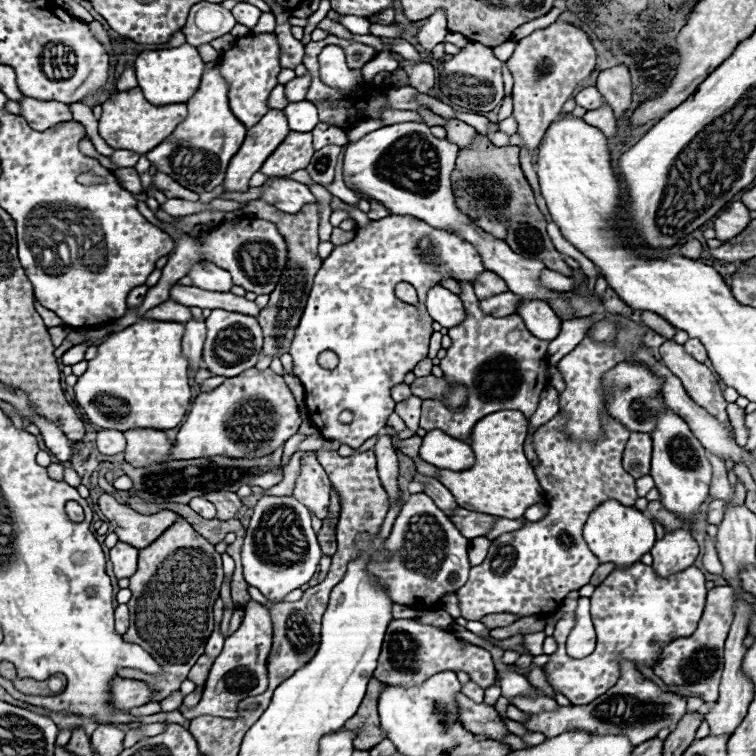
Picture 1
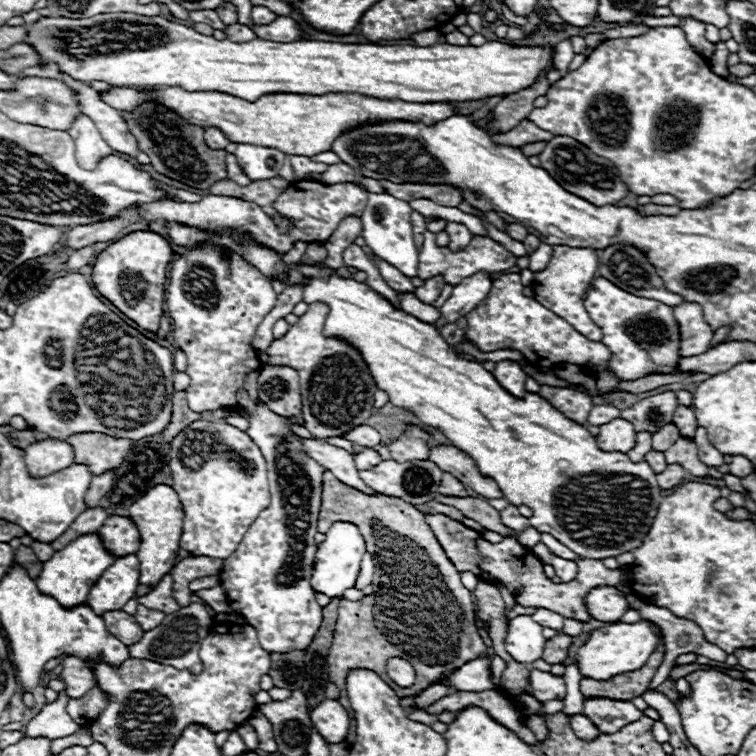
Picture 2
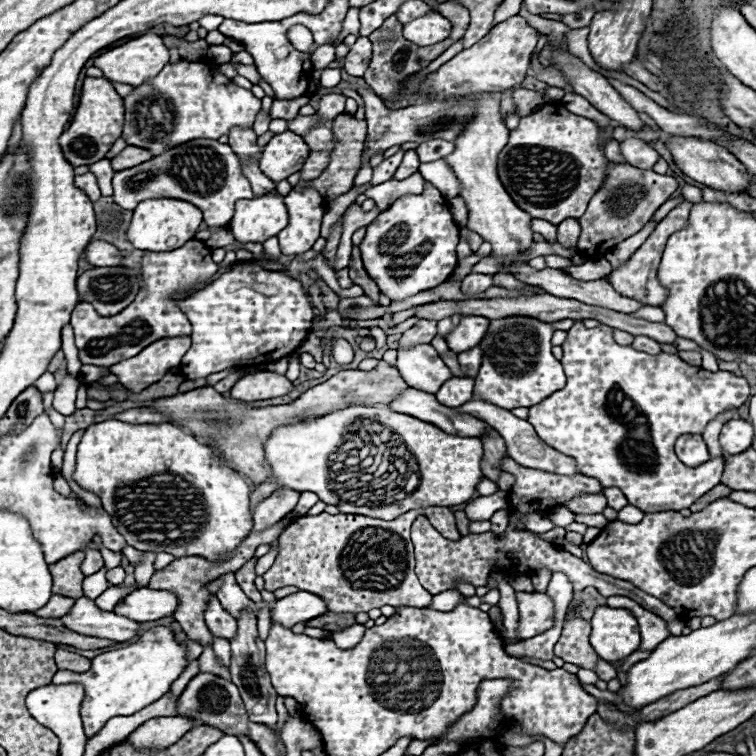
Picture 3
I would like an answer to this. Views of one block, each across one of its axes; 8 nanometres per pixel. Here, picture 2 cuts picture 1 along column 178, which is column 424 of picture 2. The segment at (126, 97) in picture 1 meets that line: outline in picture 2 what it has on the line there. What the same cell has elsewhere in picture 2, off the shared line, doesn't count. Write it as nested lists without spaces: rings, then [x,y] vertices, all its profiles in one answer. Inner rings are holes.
[[[168,86],[168,88],[160,88],[154,92],[146,92],[146,90],[138,90],[138,88],[112,88],[108,92],[100,92],[100,98],[112,106],[114,110],[126,110],[132,112],[134,108],[138,108],[142,102],[156,102],[166,106],[168,110],[174,110],[180,118],[186,118],[186,122],[202,126],[202,128],[218,128],[226,134],[226,138],[230,142],[250,142],[250,144],[258,144],[258,146],[270,146],[270,148],[278,148],[284,154],[296,154],[296,156],[314,156],[320,152],[328,152],[334,138],[340,136],[342,132],[356,128],[364,122],[380,122],[380,120],[420,120],[424,124],[436,124],[452,114],[456,114],[454,108],[450,108],[446,102],[434,102],[434,104],[414,104],[414,102],[400,102],[400,100],[378,100],[378,98],[370,98],[364,94],[322,94],[322,96],[310,96],[310,94],[266,94],[262,98],[258,98],[256,102],[248,102],[242,98],[236,98],[232,94],[224,94],[224,92],[186,92],[178,86]]]

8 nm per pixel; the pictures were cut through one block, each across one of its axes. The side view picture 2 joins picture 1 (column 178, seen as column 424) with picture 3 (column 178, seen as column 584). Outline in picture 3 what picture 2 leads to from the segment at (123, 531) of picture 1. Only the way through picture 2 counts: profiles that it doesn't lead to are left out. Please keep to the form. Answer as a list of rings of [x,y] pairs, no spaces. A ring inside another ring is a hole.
[[[186,556],[186,558],[176,558],[164,570],[154,572],[154,576],[150,580],[150,588],[168,590],[168,592],[174,592],[180,598],[180,606],[178,606],[178,610],[174,614],[174,620],[180,622],[186,636],[190,640],[198,642],[200,646],[212,646],[214,644],[214,636],[208,630],[208,626],[204,624],[204,610],[208,606],[208,598],[212,596],[208,592],[206,584],[212,582],[214,578],[218,578],[220,574],[224,574],[224,568],[220,564],[212,564],[206,558],[198,558],[198,556]]]

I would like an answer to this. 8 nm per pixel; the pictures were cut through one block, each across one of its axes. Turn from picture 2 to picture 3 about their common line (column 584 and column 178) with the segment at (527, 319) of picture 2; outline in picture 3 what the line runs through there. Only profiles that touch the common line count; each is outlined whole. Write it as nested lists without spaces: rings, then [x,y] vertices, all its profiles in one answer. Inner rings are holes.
[[[162,338],[146,346],[138,356],[110,366],[110,374],[116,374],[126,390],[140,394],[148,386],[160,382],[168,370],[176,368],[188,348],[190,338]]]

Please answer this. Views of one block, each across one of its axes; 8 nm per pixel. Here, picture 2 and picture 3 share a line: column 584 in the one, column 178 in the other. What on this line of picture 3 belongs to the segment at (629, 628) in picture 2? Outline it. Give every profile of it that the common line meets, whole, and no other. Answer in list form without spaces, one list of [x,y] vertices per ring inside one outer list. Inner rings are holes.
[[[154,626],[148,632],[144,632],[138,642],[92,658],[92,668],[88,672],[84,674],[58,672],[58,676],[64,676],[68,682],[84,684],[86,696],[80,712],[82,712],[84,732],[88,738],[92,738],[110,718],[118,714],[130,716],[146,708],[148,704],[156,702],[158,698],[162,698],[170,690],[172,682],[186,668],[188,664],[186,656],[188,648],[176,642],[172,628]]]

